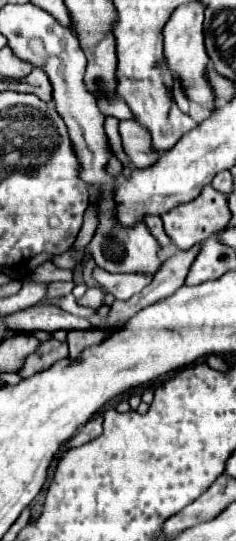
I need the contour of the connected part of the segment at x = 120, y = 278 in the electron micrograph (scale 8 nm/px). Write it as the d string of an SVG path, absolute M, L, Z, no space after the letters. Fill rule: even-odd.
M95 267L93 279L103 287L105 293L111 293L115 299L127 301L129 297L137 295L137 291L147 287L153 281L153 275L143 275L143 273L115 273L113 275L105 269Z

